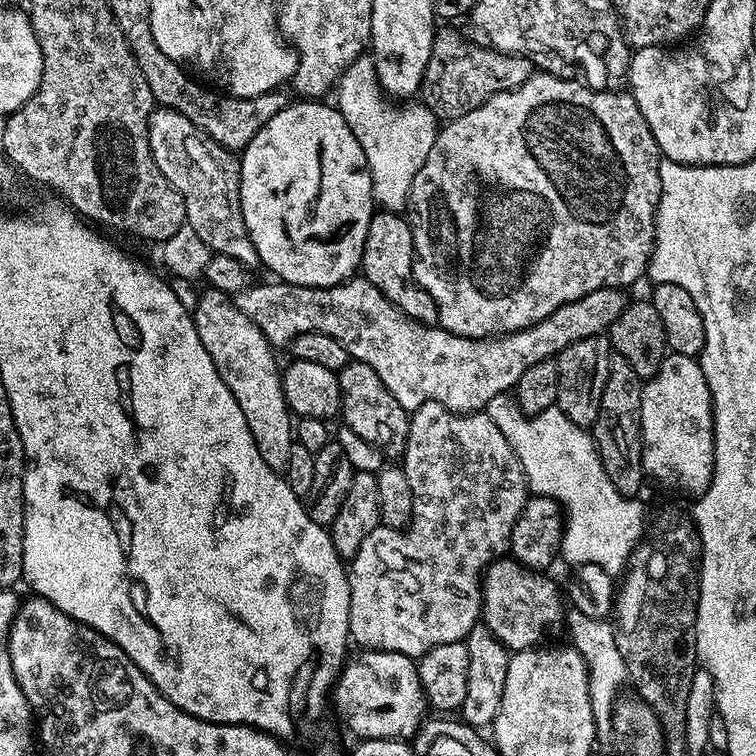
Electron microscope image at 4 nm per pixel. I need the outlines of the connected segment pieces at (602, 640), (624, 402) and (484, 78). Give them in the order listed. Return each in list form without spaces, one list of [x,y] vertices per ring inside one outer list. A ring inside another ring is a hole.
[[[572,610],[566,616],[566,629],[572,635],[571,647],[575,648],[588,667],[588,681],[590,682],[590,706],[594,710],[597,741],[605,742],[612,739],[612,710],[616,707],[617,697],[621,695],[620,687],[625,682],[624,665],[620,663],[616,629],[607,619],[587,617]]]
[[[613,354],[606,378],[606,390],[602,390],[602,406],[598,418],[590,429],[594,441],[595,455],[604,464],[604,472],[621,494],[636,494],[642,481],[640,467],[640,407],[642,406],[642,378],[626,362],[624,356]]]
[[[444,26],[437,31],[430,50],[430,62],[426,62],[418,93],[424,107],[429,108],[440,122],[456,120],[494,94],[522,86],[522,82],[534,74],[534,65],[527,55],[497,52],[489,46],[477,46],[467,39],[464,41],[452,28],[455,27]]]

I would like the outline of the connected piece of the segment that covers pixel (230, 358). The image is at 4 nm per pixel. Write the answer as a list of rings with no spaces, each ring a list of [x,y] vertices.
[[[211,286],[205,287],[200,301],[192,312],[192,320],[198,330],[198,338],[202,338],[202,346],[206,346],[206,354],[214,362],[222,382],[234,394],[234,402],[242,409],[246,418],[246,426],[250,426],[250,434],[254,434],[254,442],[258,446],[258,454],[262,454],[262,462],[266,466],[283,470],[286,462],[290,462],[290,446],[294,442],[294,417],[288,410],[282,390],[282,368],[276,365],[274,346],[238,310],[235,299],[227,292],[220,292]]]

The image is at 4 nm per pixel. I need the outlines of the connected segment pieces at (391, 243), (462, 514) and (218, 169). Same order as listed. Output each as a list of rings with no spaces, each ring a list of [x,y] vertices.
[[[373,211],[370,230],[366,230],[364,253],[360,259],[363,279],[378,286],[382,295],[412,320],[429,326],[439,325],[440,311],[434,298],[430,298],[426,290],[418,287],[416,279],[412,276],[413,255],[412,228],[408,225],[407,219],[395,212]]]
[[[426,402],[421,408],[415,409],[411,413],[408,422],[408,444],[404,448],[404,455],[402,457],[402,467],[406,478],[410,478],[410,490],[414,494],[414,510],[412,511],[412,521],[408,523],[406,530],[399,528],[379,527],[373,530],[370,534],[366,534],[366,542],[362,542],[362,546],[358,550],[358,554],[353,556],[350,561],[350,567],[347,569],[348,585],[350,586],[350,610],[348,611],[348,634],[353,645],[361,644],[359,647],[364,650],[371,650],[374,652],[397,652],[398,654],[406,654],[413,658],[419,658],[427,654],[427,652],[434,646],[442,646],[450,642],[461,642],[467,637],[468,631],[471,628],[477,627],[478,621],[482,616],[482,573],[485,568],[494,560],[499,560],[509,551],[512,543],[512,531],[518,522],[518,518],[522,514],[524,504],[530,499],[528,484],[524,480],[524,471],[518,462],[518,458],[514,454],[514,450],[510,446],[510,442],[506,442],[506,438],[502,434],[502,430],[498,430],[498,426],[494,426],[494,422],[483,411],[479,412],[451,412],[446,406],[442,406],[438,402]]]
[[[153,107],[148,119],[148,141],[158,170],[182,194],[186,222],[198,233],[198,238],[210,246],[213,254],[226,254],[226,258],[242,262],[249,270],[259,269],[260,259],[242,218],[239,159],[173,108]]]

